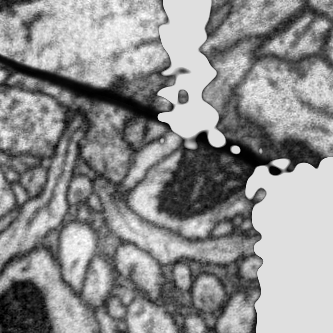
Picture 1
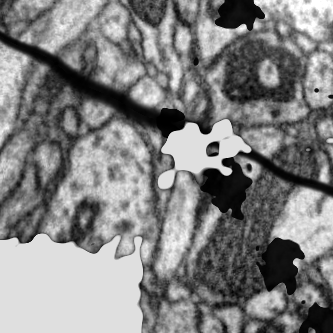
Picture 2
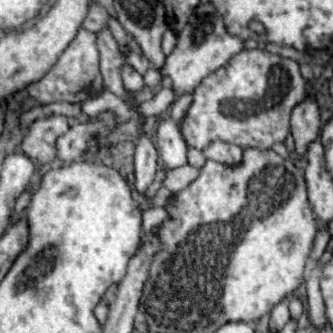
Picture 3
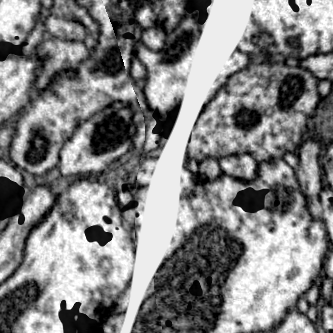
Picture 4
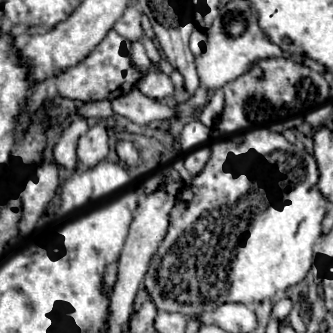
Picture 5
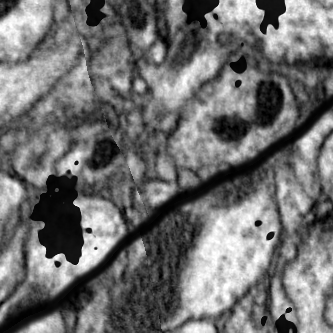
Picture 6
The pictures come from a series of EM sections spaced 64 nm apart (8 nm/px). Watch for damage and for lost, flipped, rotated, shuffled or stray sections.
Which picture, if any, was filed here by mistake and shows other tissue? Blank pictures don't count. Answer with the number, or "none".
1

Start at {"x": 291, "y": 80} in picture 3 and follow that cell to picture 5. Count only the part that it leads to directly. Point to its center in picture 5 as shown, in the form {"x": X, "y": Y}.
{"x": 274, "y": 106}

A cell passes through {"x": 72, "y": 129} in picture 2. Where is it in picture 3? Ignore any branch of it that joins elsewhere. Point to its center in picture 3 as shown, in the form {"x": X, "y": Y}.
{"x": 41, "y": 144}

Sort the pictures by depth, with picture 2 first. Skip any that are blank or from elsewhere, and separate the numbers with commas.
2, 5, 3, 6, 4

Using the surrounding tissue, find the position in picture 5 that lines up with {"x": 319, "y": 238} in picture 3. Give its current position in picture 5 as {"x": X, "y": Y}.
{"x": 325, "y": 227}

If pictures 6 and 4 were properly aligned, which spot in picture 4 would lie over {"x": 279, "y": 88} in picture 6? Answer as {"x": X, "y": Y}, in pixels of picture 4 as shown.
{"x": 302, "y": 78}

